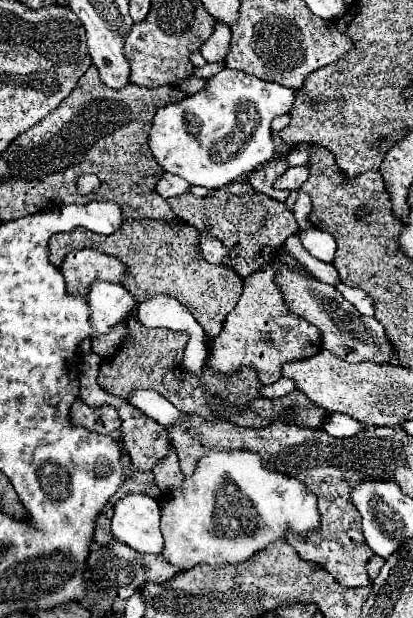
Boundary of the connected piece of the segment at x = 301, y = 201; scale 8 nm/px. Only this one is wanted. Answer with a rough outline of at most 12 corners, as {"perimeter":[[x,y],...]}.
{"perimeter":[[300,190],[294,216],[300,230],[308,226],[310,198]]}

